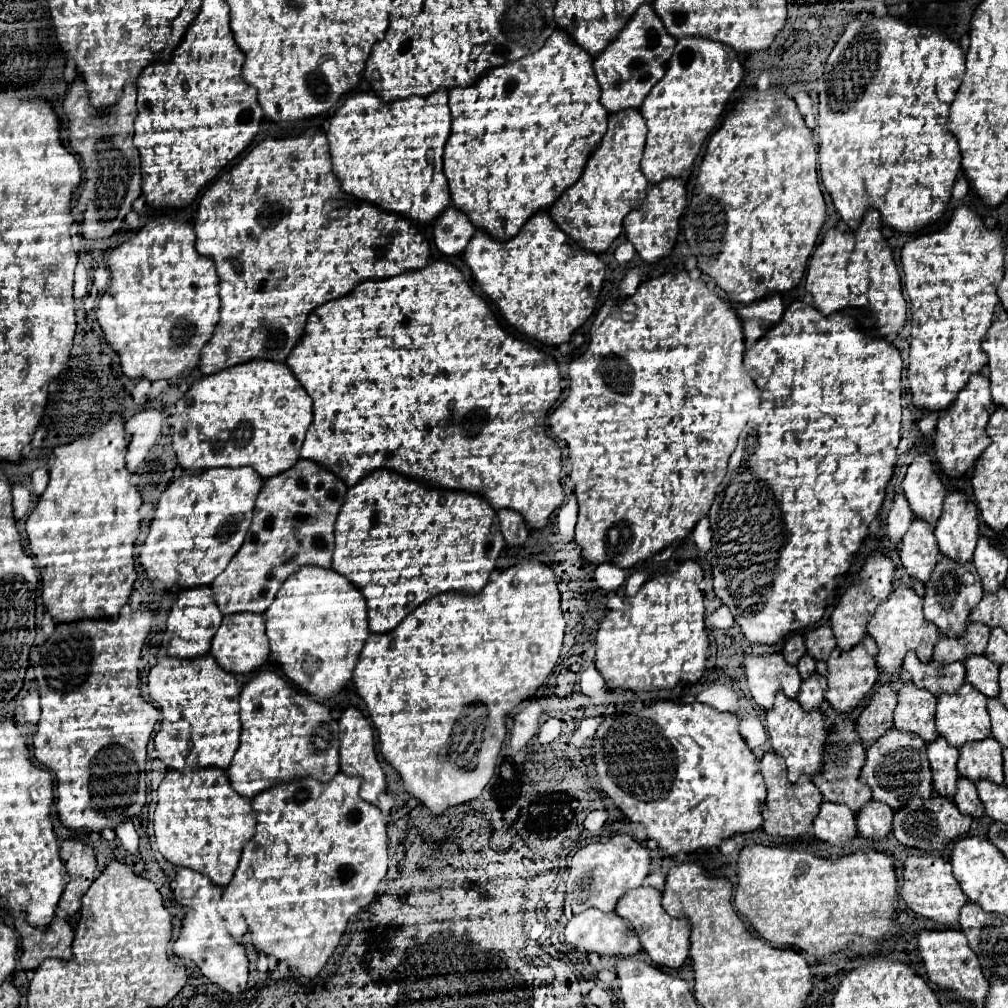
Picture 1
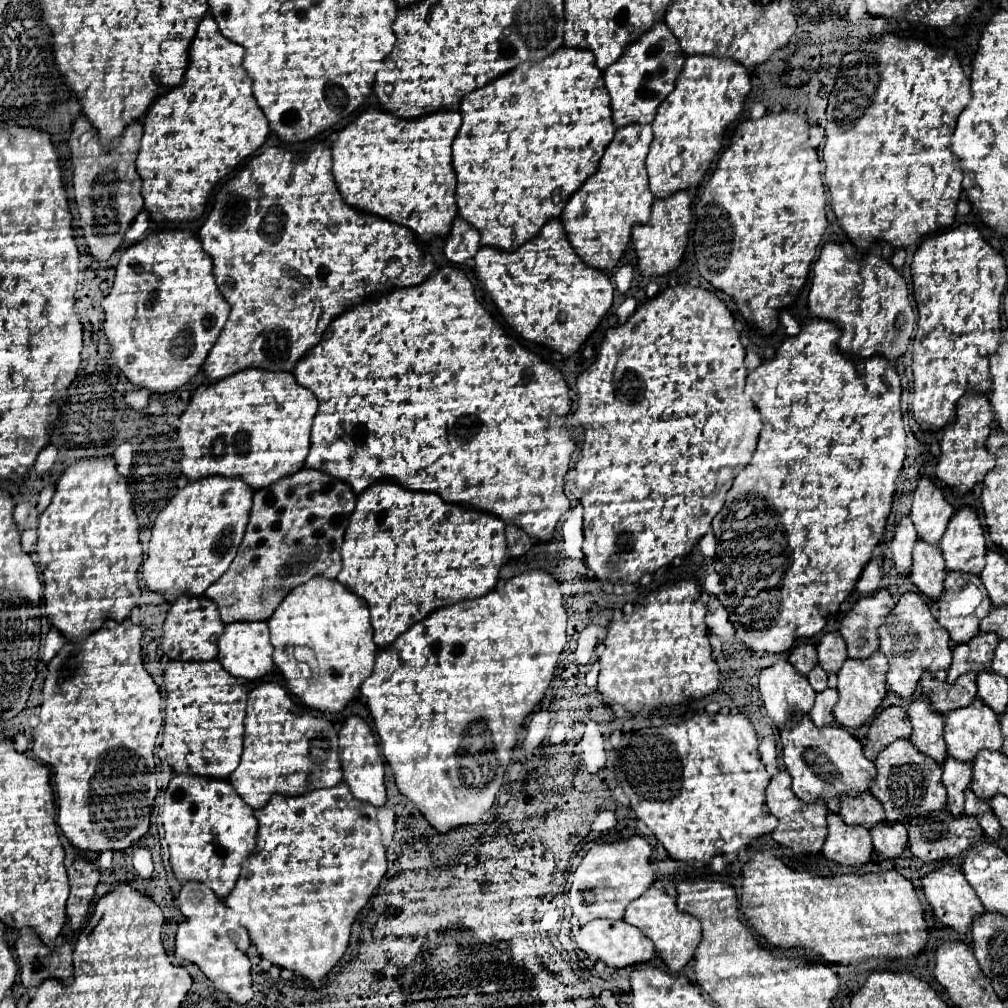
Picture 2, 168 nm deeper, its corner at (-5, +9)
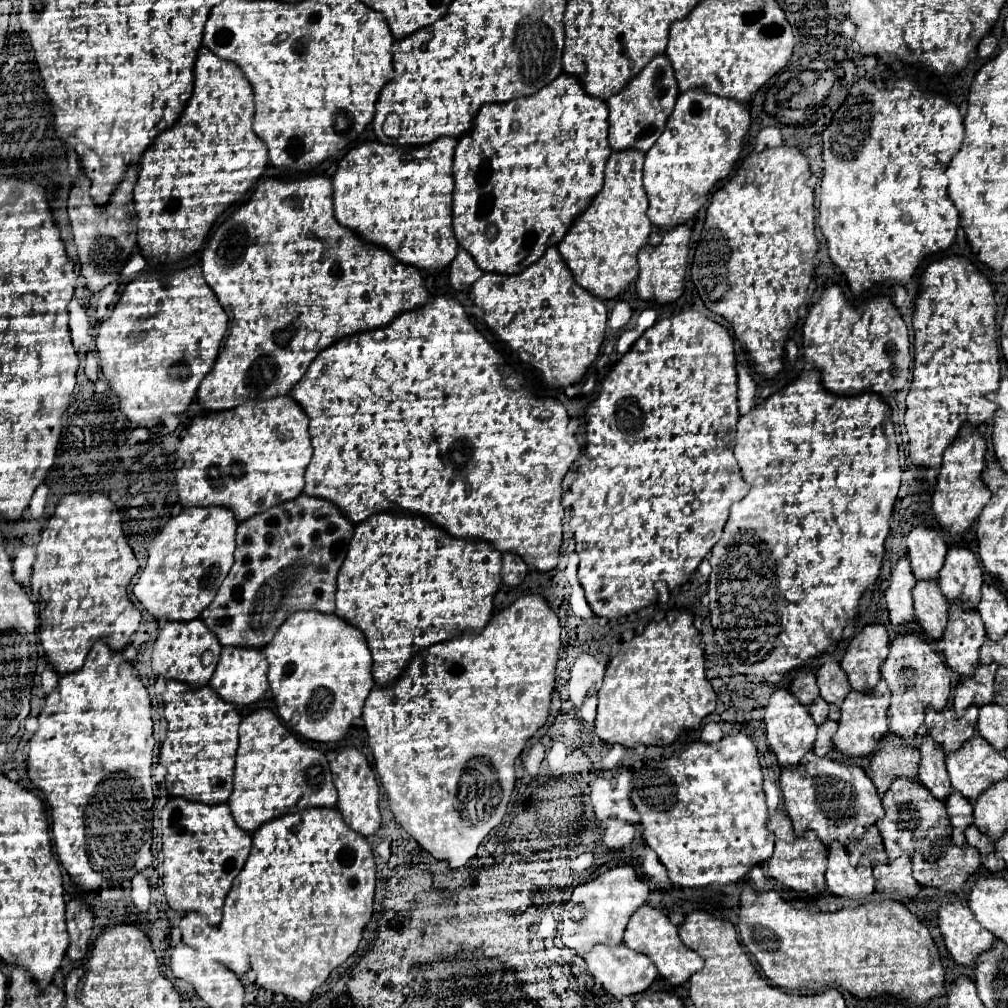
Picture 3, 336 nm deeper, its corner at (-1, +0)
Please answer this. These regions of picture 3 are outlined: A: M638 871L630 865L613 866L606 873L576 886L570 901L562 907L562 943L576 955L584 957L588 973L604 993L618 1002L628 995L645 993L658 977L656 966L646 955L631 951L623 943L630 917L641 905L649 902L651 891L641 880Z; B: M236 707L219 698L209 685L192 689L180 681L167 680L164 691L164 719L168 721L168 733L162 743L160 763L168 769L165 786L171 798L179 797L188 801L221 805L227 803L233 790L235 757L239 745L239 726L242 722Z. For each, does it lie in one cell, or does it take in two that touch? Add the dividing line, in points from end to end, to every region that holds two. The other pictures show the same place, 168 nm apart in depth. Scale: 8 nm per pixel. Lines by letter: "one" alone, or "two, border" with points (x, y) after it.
A: two, border (622, 943), (611, 946), (598, 943), (584, 957)
B: one

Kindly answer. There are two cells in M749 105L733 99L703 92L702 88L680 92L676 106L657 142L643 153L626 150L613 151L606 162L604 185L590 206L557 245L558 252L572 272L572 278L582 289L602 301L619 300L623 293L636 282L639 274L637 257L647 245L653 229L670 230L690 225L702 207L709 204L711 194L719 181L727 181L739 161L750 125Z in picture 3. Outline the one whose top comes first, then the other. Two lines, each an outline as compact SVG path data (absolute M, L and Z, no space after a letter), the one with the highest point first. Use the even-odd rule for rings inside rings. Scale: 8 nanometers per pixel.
M702 88L680 92L664 132L649 151L644 153L643 185L649 200L647 217L654 229L670 230L693 223L700 209L709 204L718 182L730 178L732 169L740 162L740 151L745 145L747 133L753 129L750 113L746 108L749 108L748 104L711 95L703 92Z
M613 151L606 162L600 194L557 245L574 282L604 302L619 300L631 283L637 281L637 257L654 229L647 217L649 200L643 185L644 160L645 154L641 151Z

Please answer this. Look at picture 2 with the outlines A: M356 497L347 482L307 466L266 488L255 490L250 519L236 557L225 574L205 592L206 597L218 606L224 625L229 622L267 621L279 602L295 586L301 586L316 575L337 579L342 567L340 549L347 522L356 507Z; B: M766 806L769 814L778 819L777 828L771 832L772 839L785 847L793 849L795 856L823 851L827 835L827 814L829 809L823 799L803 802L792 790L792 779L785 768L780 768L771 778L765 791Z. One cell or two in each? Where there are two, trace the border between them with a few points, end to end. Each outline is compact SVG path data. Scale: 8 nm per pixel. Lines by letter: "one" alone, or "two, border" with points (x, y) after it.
A: one
B: one

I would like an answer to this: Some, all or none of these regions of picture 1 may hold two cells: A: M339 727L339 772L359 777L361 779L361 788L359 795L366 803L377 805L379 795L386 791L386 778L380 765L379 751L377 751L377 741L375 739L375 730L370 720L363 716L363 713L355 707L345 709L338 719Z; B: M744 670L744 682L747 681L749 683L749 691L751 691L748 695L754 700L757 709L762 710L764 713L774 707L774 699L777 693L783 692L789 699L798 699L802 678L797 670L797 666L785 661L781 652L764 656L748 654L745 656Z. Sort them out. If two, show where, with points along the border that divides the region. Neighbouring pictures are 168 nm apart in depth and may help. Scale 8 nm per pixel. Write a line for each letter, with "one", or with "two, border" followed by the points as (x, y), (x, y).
A: one
B: one

